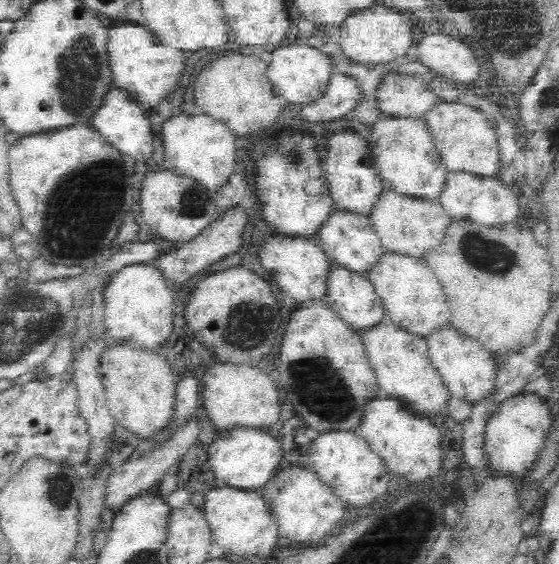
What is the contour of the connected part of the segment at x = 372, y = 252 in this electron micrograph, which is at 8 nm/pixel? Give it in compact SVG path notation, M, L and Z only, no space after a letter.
M332 210L326 224L318 230L318 238L322 250L340 268L353 273L366 275L368 270L380 262L386 250L372 226L369 217L360 216L354 213L345 213L343 210Z

